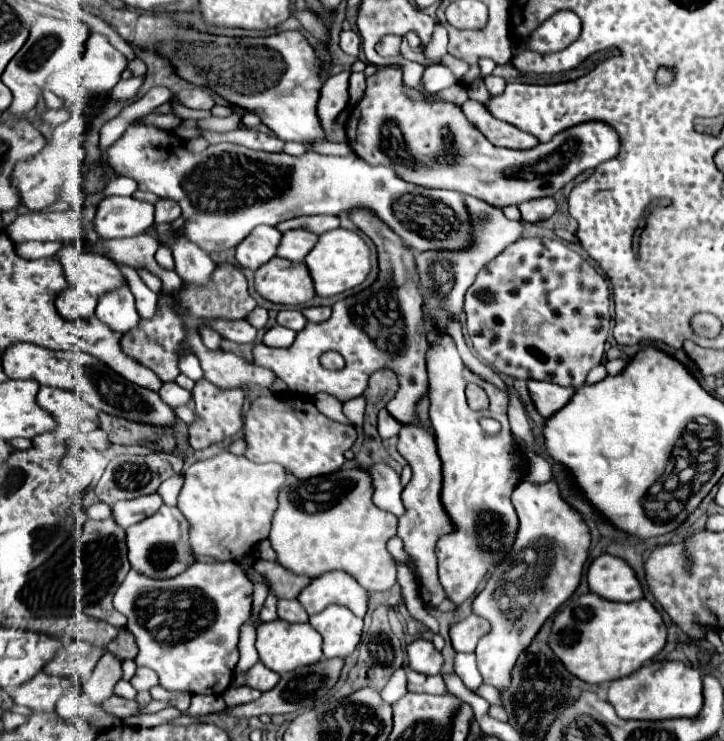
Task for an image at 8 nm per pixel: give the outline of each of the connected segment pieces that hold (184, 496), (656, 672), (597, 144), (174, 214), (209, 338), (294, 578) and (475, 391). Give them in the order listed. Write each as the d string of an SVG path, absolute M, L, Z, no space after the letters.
M230 451L192 463L184 473L184 485L178 497L178 509L190 523L192 551L198 555L212 555L218 561L236 561L252 545L266 539L282 483L282 465L258 465Z
M650 661L628 677L616 679L608 687L608 701L622 719L672 719L696 717L702 711L702 679L700 671L682 661Z
M382 67L372 77L366 79L366 91L364 97L358 101L358 105L352 107L348 121L344 123L348 145L352 151L362 157L370 165L384 165L392 167L396 175L408 183L430 187L430 189L454 189L472 197L478 197L486 203L492 203L494 207L506 207L506 205L520 205L522 201L536 199L536 197L548 197L554 195L558 189L564 187L564 183L572 181L578 173L586 169L594 169L600 163L612 159L620 151L620 135L616 135L616 129L602 121L584 121L574 127L568 127L554 135L552 141L542 143L528 151L514 151L492 145L462 113L460 107L448 101L412 101L402 91L402 69L400 67Z
M160 199L156 203L156 223L172 223L180 217L180 205L170 199Z
M200 327L200 337L202 337L206 347L220 349L220 335L216 331L212 331L210 327Z
M256 559L254 561L254 571L260 573L262 577L268 579L272 593L278 599L296 599L302 587L310 583L310 577L306 575L294 575L292 571L284 569L276 561L266 561L266 559Z
M468 385L468 401L470 401L470 407L474 411L480 411L480 409L488 407L488 395L478 385Z

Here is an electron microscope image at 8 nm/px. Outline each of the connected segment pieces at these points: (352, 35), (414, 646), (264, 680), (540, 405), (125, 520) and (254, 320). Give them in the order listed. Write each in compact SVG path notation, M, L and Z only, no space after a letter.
M348 29L348 31L340 33L340 47L342 47L344 53L356 57L360 53L360 45L362 45L362 39L360 39L360 35L356 31Z
M416 639L408 645L410 669L424 675L438 675L442 667L442 655L426 639Z
M256 663L246 671L246 687L258 689L258 691L270 691L278 683L278 679L280 675L266 669L262 663Z
M528 381L528 391L532 395L532 401L542 417L552 417L556 411L560 411L574 395L572 387L560 387L548 381Z
M148 495L144 499L132 499L132 501L120 501L112 505L112 517L120 527L130 527L134 523L140 523L142 519L154 515L162 505L162 499L158 495Z
M256 307L246 319L248 319L248 323L254 325L256 329L264 329L266 323L268 323L268 311L262 309L262 307Z

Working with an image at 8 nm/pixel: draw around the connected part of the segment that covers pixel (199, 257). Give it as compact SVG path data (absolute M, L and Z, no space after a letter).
M156 225L160 241L172 249L176 273L186 285L208 285L212 281L214 261L208 253L200 251L194 243L188 243L180 233L170 233L170 225Z

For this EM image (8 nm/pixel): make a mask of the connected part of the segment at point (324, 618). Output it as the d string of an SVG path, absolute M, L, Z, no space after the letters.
M330 605L310 617L310 625L322 635L322 651L326 659L348 657L354 653L362 635L362 619L348 607Z

